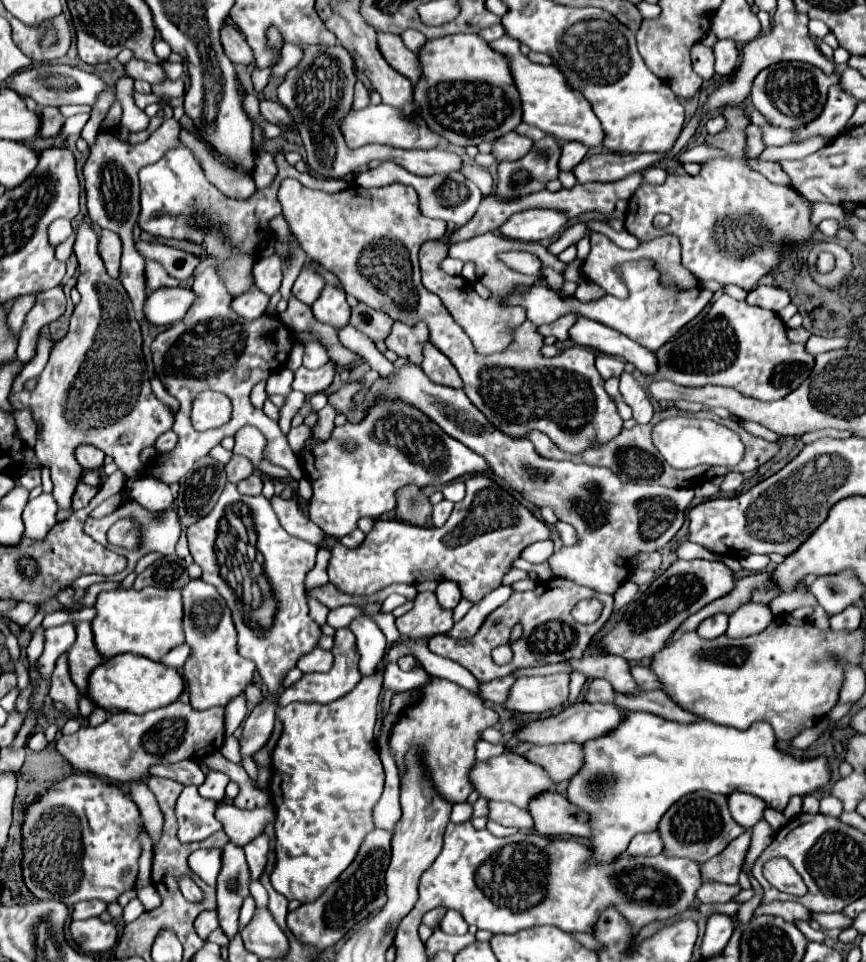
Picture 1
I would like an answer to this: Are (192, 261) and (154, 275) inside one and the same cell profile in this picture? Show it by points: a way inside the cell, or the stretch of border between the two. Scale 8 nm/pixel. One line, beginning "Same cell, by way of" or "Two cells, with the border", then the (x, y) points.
Two cells, with the border (145, 260), (160, 263), (164, 267), (164, 270), (166, 270), (166, 272), (170, 274), (170, 276), (172, 276)

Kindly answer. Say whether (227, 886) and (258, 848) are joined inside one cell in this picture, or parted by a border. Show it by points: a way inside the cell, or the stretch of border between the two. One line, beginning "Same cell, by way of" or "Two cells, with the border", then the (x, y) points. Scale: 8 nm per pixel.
Two cells, with the border (244, 847), (245, 857), (250, 869), (251, 879)

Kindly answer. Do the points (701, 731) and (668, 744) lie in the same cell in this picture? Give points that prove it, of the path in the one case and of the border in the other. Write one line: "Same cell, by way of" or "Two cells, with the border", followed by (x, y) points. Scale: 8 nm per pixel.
Same cell, by way of (669, 745)

